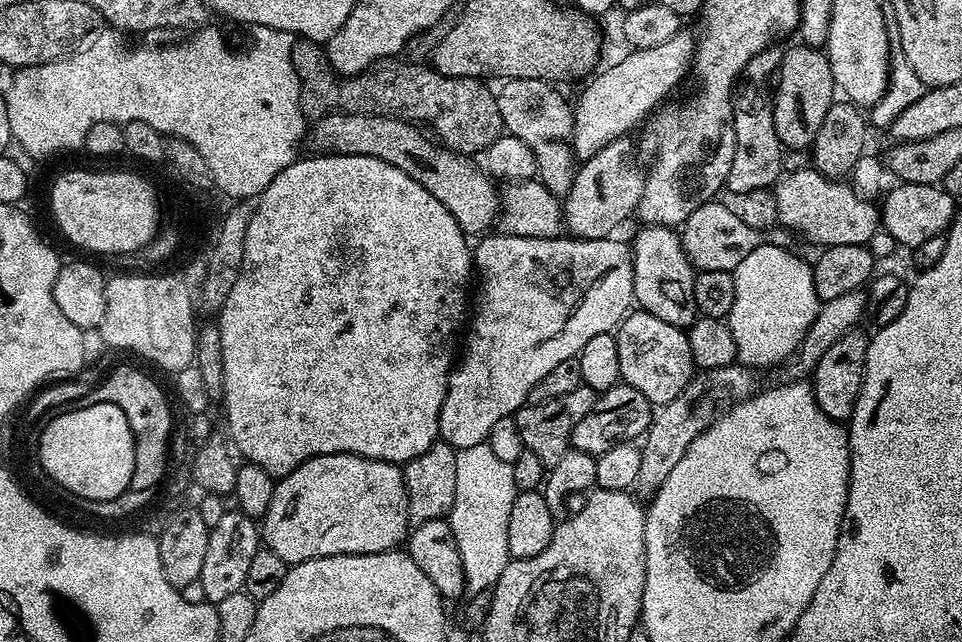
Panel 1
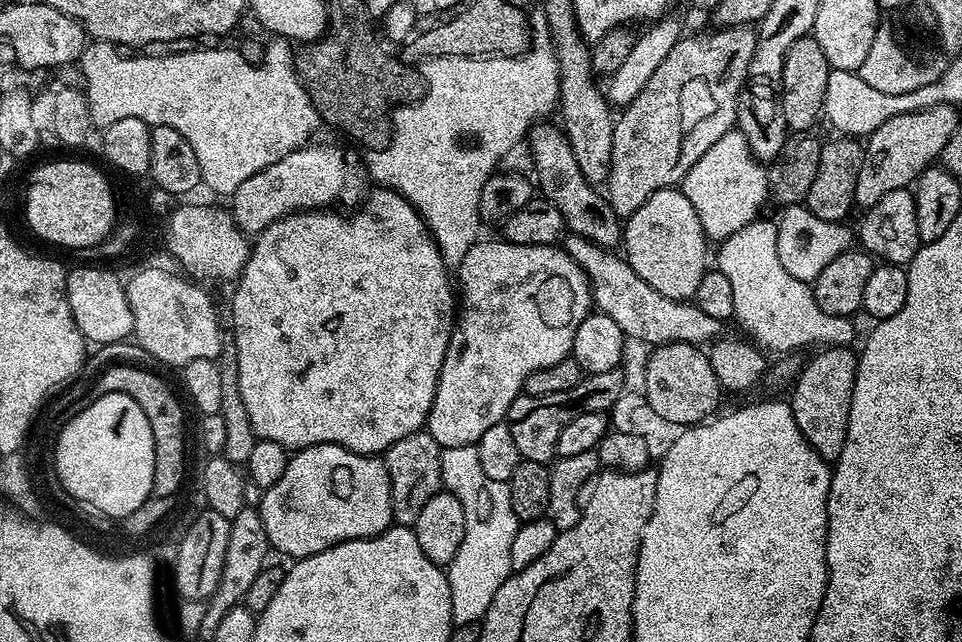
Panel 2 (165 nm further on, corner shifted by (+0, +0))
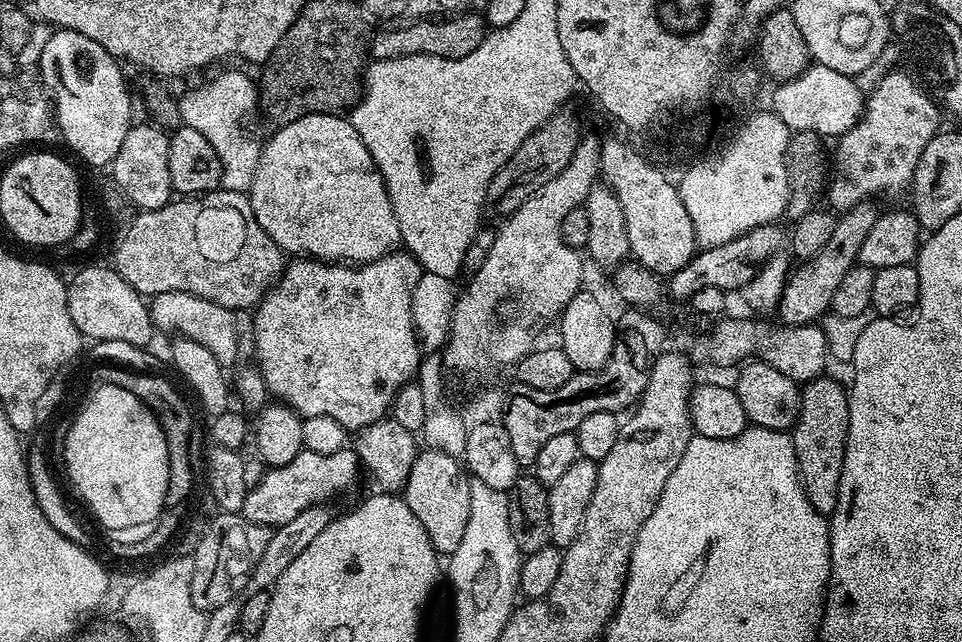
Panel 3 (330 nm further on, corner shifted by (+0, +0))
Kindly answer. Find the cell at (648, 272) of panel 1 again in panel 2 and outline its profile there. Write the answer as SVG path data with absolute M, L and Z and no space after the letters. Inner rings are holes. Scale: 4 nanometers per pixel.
M676 186L650 194L622 224L622 252L628 265L646 286L654 286L658 294L671 300L691 301L695 297L698 282L702 282L710 264L708 246L710 240L704 235L694 206Z

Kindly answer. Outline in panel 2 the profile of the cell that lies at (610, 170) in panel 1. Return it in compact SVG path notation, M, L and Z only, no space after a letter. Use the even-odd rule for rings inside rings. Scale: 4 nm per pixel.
M743 24L720 26L717 32L704 32L701 36L685 35L666 58L662 66L654 70L650 82L642 86L642 94L634 98L628 107L615 117L614 150L612 151L612 169L606 185L606 199L617 216L627 218L654 194L663 188L679 185L686 172L716 142L728 132L733 131L740 92L750 70L750 62L756 49L757 29Z

